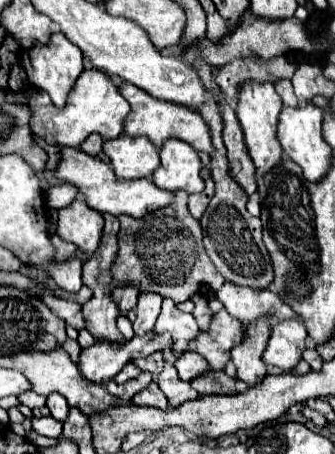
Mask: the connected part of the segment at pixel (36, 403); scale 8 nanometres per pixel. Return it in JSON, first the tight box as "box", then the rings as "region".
{"box":[19,391,45,409],"region":[[[25,391],[19,395],[19,403],[27,405],[29,409],[41,409],[45,405],[45,397],[37,395],[35,391]]]}

